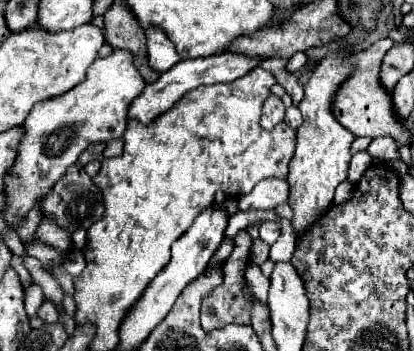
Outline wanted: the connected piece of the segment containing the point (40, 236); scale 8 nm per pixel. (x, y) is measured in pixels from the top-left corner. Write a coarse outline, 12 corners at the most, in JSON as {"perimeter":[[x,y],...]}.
{"perimeter":[[43,218],[35,240],[59,250],[73,246],[71,234]]}

